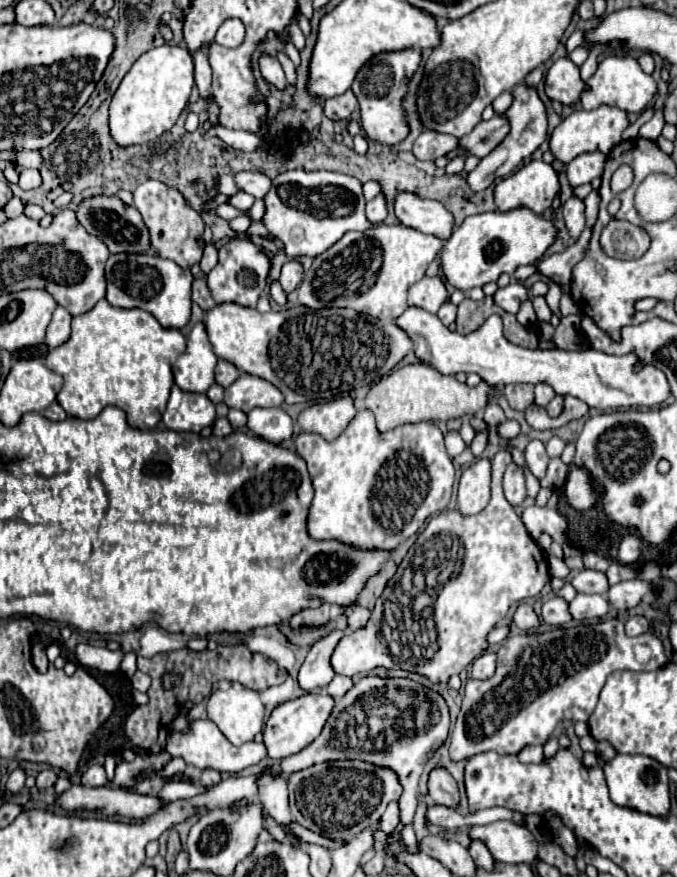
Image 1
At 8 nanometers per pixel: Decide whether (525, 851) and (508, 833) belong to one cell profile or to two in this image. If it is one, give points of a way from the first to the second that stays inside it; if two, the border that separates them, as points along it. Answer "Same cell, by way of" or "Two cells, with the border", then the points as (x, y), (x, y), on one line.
Same cell, by way of (517, 841)

